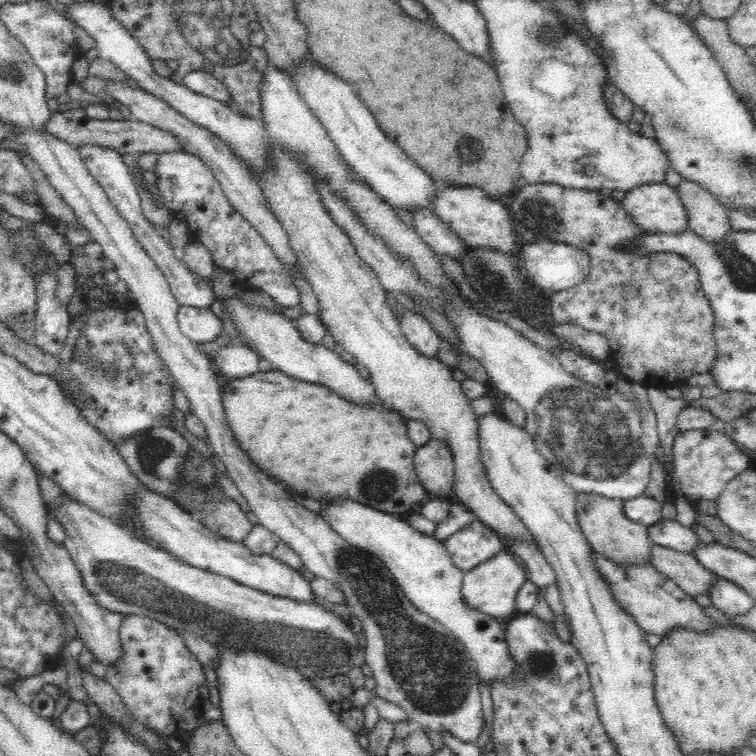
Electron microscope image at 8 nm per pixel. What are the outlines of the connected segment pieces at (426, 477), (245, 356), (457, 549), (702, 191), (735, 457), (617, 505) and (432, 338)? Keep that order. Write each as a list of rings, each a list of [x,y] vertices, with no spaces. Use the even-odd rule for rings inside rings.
[[[432,437],[417,447],[413,465],[430,497],[446,498],[452,492],[455,464],[448,443]]]
[[[242,342],[220,347],[212,356],[216,371],[230,379],[250,376],[260,371],[258,364],[261,356]]]
[[[476,518],[444,540],[446,552],[460,570],[472,570],[505,547],[505,539]]]
[[[682,180],[675,188],[686,207],[690,230],[708,242],[720,242],[730,232],[727,209],[709,190],[692,180]]]
[[[721,427],[678,432],[673,441],[672,456],[671,470],[666,471],[667,486],[674,494],[682,492],[691,503],[697,500],[716,500],[728,481],[746,470],[750,461],[746,450],[734,445]]]
[[[576,493],[576,516],[581,532],[584,533],[593,552],[603,554],[616,564],[650,563],[650,550],[653,544],[648,536],[648,528],[625,517],[623,502],[624,500],[619,498],[609,499],[599,494]]]
[[[405,308],[405,314],[400,320],[401,330],[408,339],[408,342],[415,349],[428,358],[435,358],[442,340],[427,322],[424,316],[419,316]]]

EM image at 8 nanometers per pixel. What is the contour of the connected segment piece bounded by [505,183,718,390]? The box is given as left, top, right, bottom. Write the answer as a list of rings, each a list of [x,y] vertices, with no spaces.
[[[526,183],[505,200],[513,229],[521,245],[526,242],[552,240],[580,248],[591,257],[590,276],[580,284],[547,295],[548,313],[557,324],[576,324],[602,334],[608,341],[613,369],[629,382],[656,389],[682,388],[694,376],[709,372],[716,360],[714,341],[715,317],[708,297],[701,288],[697,269],[682,256],[672,252],[640,252],[623,260],[622,250],[630,246],[642,233],[620,201],[602,195],[600,191],[572,189],[548,183]]]

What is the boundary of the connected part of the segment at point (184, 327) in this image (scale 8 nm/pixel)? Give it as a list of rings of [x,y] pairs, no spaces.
[[[180,305],[176,321],[180,331],[198,344],[212,342],[222,333],[223,322],[210,309]]]

